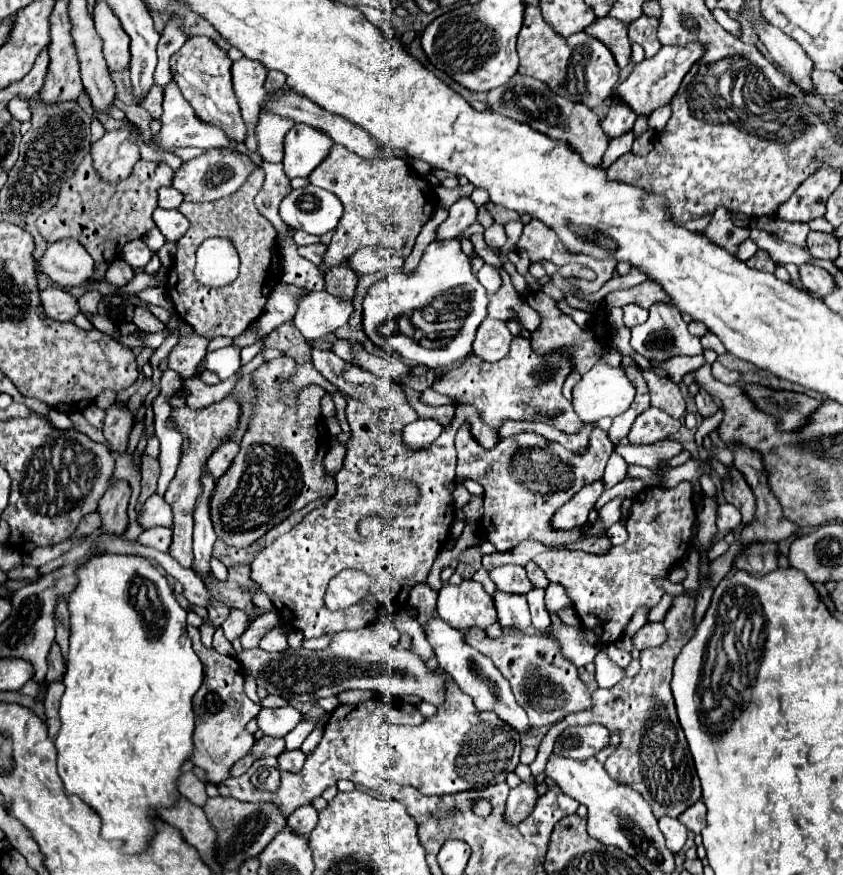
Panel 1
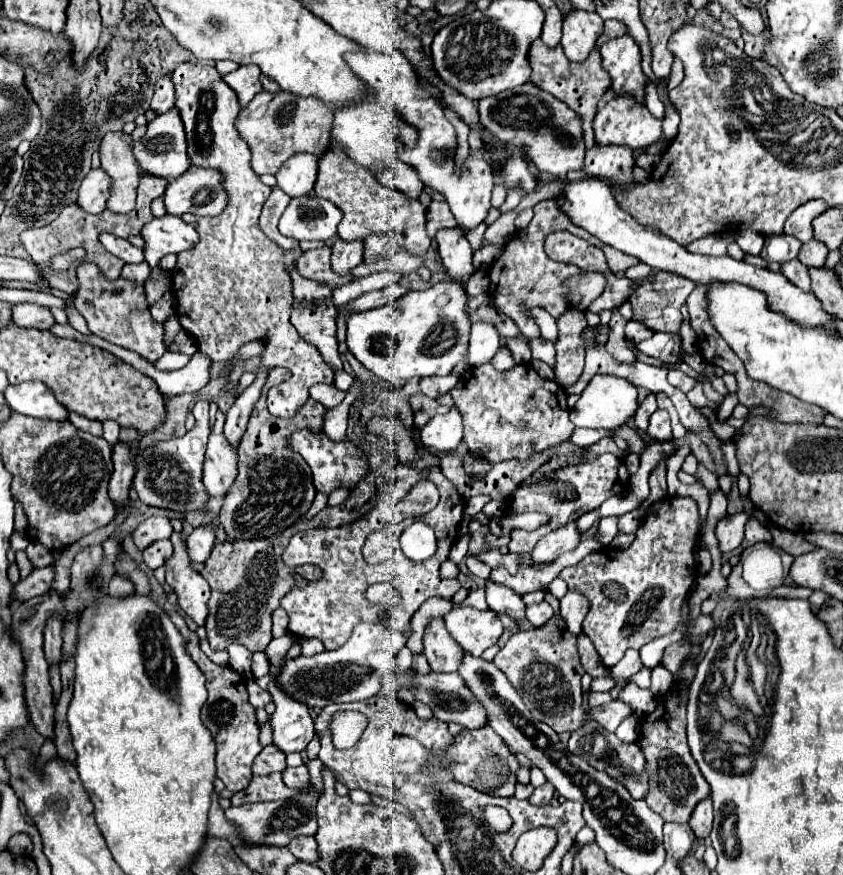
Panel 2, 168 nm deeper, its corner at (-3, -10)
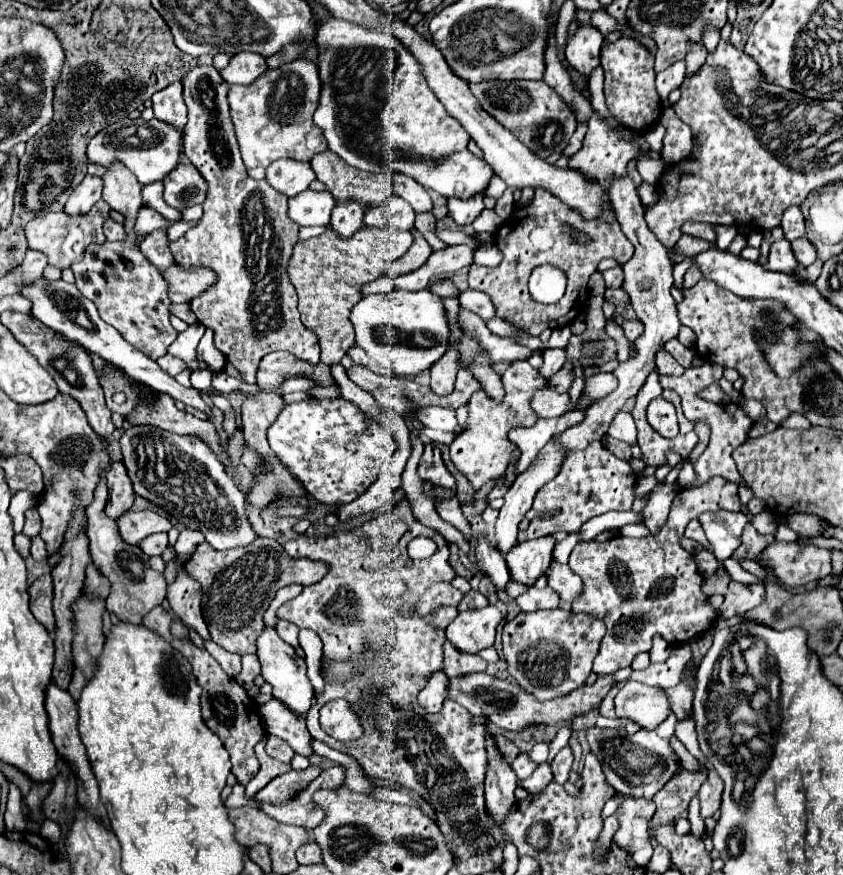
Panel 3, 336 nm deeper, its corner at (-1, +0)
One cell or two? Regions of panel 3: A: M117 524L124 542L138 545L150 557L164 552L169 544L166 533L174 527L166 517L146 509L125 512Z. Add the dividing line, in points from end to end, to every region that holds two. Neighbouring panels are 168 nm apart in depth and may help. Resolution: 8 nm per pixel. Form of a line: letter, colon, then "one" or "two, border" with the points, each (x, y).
A: two, border (165, 533), (150, 533), (137, 544)

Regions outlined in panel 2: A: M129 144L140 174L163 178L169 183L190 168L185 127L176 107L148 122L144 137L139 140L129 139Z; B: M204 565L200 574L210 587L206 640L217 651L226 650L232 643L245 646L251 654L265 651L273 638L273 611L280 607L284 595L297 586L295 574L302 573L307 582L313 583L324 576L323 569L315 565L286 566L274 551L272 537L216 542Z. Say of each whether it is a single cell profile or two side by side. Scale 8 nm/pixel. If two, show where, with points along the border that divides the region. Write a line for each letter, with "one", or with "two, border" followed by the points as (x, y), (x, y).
A: one
B: one

